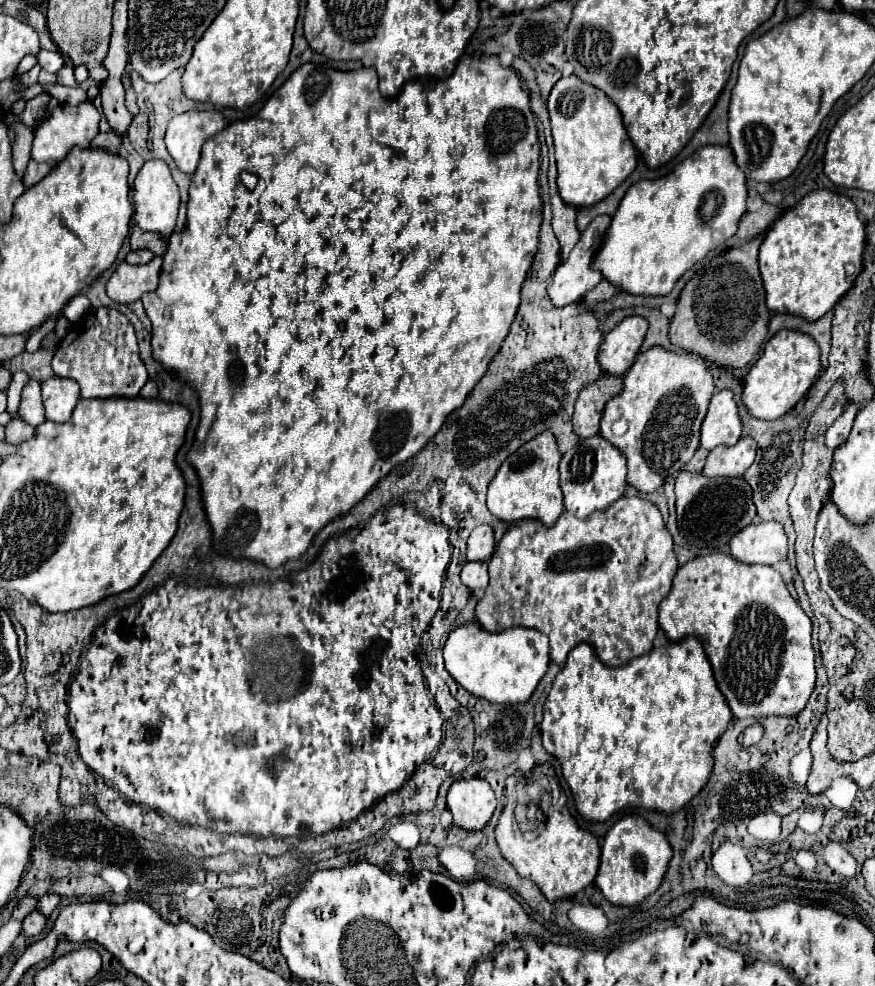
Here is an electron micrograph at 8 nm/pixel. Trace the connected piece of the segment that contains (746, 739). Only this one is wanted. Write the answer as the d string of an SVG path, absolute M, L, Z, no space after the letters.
M753 724L753 726L749 726L741 736L739 736L739 744L743 746L743 748L749 748L749 746L755 746L759 740L761 740L761 736L763 736L763 728L761 728L761 724Z

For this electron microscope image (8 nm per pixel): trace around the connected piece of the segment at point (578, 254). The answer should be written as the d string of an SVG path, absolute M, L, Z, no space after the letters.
M597 216L597 218L587 226L587 230L581 234L581 238L579 238L577 246L571 250L569 258L567 258L563 264L557 266L557 270L553 272L551 282L549 282L549 286L547 286L547 292L549 292L549 296L551 296L553 306L561 308L561 306L579 302L579 300L583 298L583 294L587 294L591 288L595 288L595 286L601 282L603 276L591 268L591 260L593 260L595 250L603 244L603 236L605 236L605 232L607 232L607 228L609 228L609 222L611 222L611 216Z

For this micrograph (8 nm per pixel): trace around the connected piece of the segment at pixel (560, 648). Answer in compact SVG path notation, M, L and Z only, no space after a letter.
M623 496L615 504L611 504L607 510L593 512L585 520L577 518L571 512L563 512L561 518L555 522L555 526L551 526L551 528L543 526L539 520L519 520L519 522L509 526L509 530L505 532L503 540L495 548L493 558L489 560L489 576L491 576L491 580L489 580L489 586L487 586L483 598L477 602L475 616L477 616L477 622L485 630L491 630L491 632L513 628L513 626L529 626L529 628L535 628L535 630L547 634L549 636L549 656L557 664L565 664L567 654L579 642L587 642L595 650L595 654L599 656L599 660L603 664L607 664L607 666L623 666L629 660L633 660L637 656L643 656L643 654L647 654L653 648L653 640L655 640L655 634L659 630L657 628L657 608L659 608L659 602L671 592L671 584L673 584L677 568L679 566L677 566L675 552L673 552L673 538L671 538L669 530L665 528L661 512L657 510L657 506L653 502L643 500L639 496L635 496L635 498L625 498Z

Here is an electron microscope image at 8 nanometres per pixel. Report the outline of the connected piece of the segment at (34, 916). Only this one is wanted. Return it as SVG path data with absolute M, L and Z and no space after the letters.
M37 910L29 912L25 916L25 920L23 920L23 936L27 936L27 938L39 936L45 930L45 920L47 918L41 912L37 912Z

